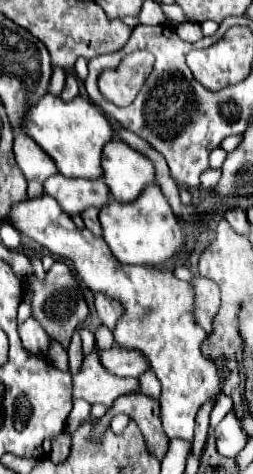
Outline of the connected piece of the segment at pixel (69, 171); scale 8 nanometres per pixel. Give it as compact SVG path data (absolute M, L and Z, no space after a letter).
M46 93L38 105L30 109L26 119L28 135L56 161L62 175L72 179L100 179L102 177L102 149L112 141L114 129L106 115L84 97L76 97L74 101L62 101Z

